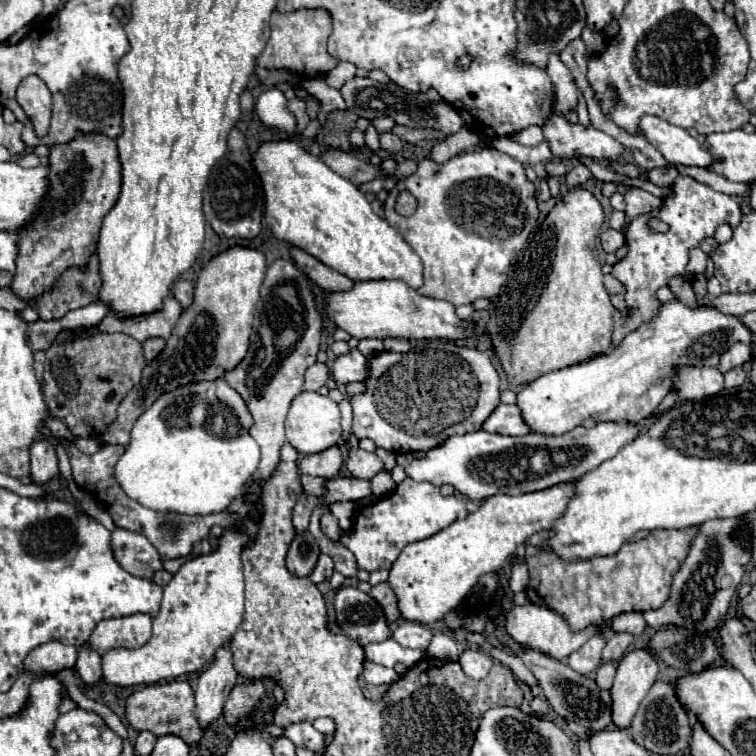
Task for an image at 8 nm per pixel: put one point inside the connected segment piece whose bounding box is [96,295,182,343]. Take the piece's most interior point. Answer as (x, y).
(158, 324)

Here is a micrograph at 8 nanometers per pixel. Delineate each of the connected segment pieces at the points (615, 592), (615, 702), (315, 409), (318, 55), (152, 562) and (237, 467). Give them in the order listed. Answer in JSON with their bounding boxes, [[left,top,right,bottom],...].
[[526,527,698,633],[610,649,658,729],[286,391,342,453],[256,9,340,79],[112,527,162,581],[114,379,260,515]]

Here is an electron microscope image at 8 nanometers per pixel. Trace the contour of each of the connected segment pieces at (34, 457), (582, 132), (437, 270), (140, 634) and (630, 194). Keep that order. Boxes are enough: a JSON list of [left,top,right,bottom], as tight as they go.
[[30,439,58,483],[544,115,626,161],[384,149,538,305],[90,613,152,655],[616,183,662,235]]

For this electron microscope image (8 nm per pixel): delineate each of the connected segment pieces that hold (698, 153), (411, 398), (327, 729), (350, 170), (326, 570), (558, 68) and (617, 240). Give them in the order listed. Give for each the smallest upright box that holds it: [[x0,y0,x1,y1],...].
[[640,117,718,169],[350,341,500,453],[312,717,336,735],[322,149,382,185],[310,553,334,583],[546,53,578,113],[600,229,624,253]]

